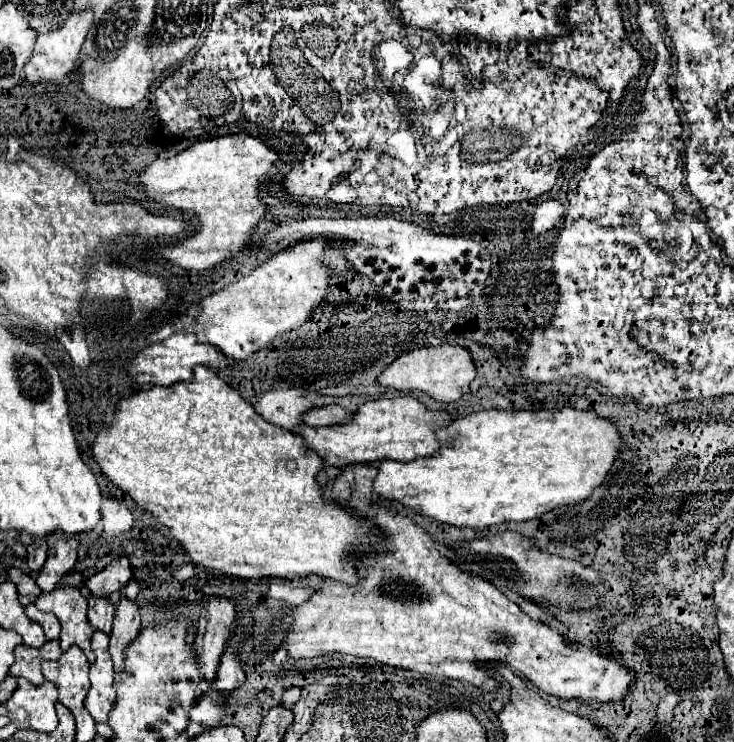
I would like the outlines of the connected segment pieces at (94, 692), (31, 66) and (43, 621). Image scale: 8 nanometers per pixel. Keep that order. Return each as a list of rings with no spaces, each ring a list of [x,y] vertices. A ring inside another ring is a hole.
[[[96,631],[92,637],[92,649],[96,653],[96,663],[90,667],[92,687],[84,699],[84,707],[96,723],[108,723],[108,715],[116,703],[114,669],[112,657],[108,653],[108,635]]]
[[[74,11],[60,29],[38,35],[36,43],[34,43],[32,59],[24,67],[24,79],[30,85],[42,83],[42,81],[58,81],[60,83],[68,73],[74,71],[80,47],[86,39],[86,33],[88,33],[90,25],[92,25],[92,11]]]
[[[34,605],[26,607],[26,615],[44,629],[44,635],[46,635],[48,641],[58,639],[58,635],[60,635],[60,621],[56,619],[56,615],[48,615],[44,611],[38,611]]]

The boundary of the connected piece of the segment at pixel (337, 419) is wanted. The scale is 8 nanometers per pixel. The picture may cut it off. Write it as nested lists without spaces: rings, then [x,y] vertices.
[[[328,405],[328,407],[316,407],[310,409],[304,417],[302,423],[320,427],[320,425],[334,425],[334,423],[346,423],[350,419],[350,413],[342,409],[340,405]]]

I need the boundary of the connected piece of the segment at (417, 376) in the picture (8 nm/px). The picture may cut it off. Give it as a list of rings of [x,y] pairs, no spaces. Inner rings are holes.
[[[446,343],[446,345],[438,345],[438,347],[418,347],[406,355],[400,355],[378,375],[376,381],[384,387],[392,387],[398,391],[418,389],[418,391],[424,391],[426,395],[430,395],[434,401],[452,403],[468,391],[474,377],[476,377],[476,365],[472,361],[470,351],[460,345]]]

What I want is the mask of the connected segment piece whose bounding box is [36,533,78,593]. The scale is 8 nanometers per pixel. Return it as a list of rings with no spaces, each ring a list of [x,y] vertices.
[[[54,533],[48,539],[48,559],[46,559],[40,575],[36,577],[36,585],[40,587],[42,593],[52,591],[58,585],[58,581],[62,579],[62,575],[74,567],[76,547],[78,547],[76,537],[64,537],[64,535]]]

